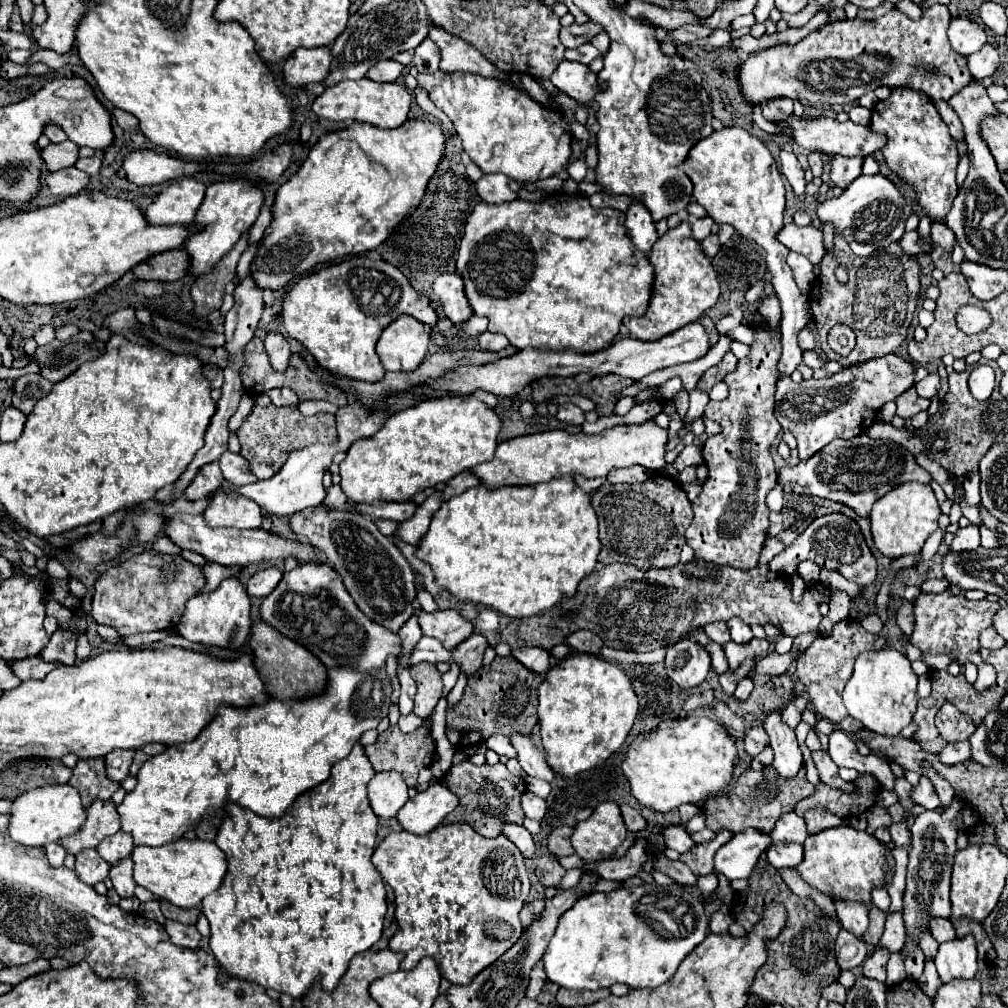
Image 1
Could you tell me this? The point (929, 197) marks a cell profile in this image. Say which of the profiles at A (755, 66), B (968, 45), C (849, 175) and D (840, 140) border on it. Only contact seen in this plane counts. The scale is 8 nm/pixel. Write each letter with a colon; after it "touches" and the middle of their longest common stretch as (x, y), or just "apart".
A: touches (915, 90)
B: apart
C: apart
D: touches (881, 134)

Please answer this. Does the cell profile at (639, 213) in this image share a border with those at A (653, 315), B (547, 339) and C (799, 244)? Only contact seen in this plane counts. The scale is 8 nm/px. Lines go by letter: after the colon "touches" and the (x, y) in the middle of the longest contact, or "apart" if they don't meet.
A: touches (653, 245)
B: touches (629, 236)
C: apart

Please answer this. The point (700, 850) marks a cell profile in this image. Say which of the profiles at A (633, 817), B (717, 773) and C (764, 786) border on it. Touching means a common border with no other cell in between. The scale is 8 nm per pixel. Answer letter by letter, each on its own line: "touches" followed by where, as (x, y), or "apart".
A: apart
B: apart
C: touches (725, 830)

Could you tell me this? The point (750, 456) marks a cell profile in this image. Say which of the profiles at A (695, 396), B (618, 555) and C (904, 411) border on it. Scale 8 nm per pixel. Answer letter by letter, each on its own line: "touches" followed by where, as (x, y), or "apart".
A: touches (705, 407)
B: touches (689, 523)
C: apart

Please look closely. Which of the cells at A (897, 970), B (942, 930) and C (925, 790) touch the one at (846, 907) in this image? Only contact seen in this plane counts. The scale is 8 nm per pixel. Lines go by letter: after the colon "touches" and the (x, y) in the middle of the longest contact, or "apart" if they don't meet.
A: apart
B: apart
C: apart

